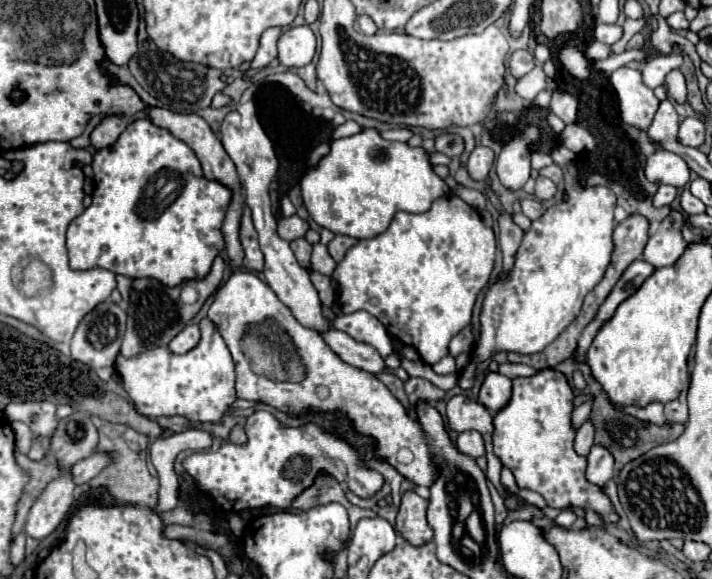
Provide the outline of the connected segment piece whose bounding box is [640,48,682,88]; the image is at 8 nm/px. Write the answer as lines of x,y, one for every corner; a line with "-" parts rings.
674,48
666,56
658,56
658,58
652,58
648,62
644,62
642,70
640,70
642,80
648,88
656,88
656,86
664,84
664,78
668,76
668,72
672,72
680,64
682,64
682,52
678,48

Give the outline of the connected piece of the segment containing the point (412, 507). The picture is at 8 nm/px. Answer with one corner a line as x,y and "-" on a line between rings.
408,490
402,494
402,502
400,502
394,528
412,546
422,546
432,540
432,528
426,522
426,506
428,502
422,496
418,496
414,490

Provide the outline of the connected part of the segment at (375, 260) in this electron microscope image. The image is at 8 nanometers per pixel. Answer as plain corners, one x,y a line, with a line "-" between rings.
448,194
448,196
442,196
442,198
436,198
432,202
432,208
428,212
422,212
422,214
410,214
410,212
396,212
396,216
392,218
392,224
388,226
386,232
382,232
380,236
376,238
370,238
370,240
358,240
356,246
352,246
346,256
338,262
332,278
338,282
340,286
340,306
342,306
342,312
356,312
356,310
366,310
370,312
372,316
376,316
388,330
390,336
394,336
396,340
400,340
402,344
406,346
414,346
422,358
422,362
426,362
428,366
434,366
440,358
448,356
448,342
462,330
470,324
470,318
472,318
472,308
474,308
474,302
476,302
476,296
478,292
488,284
490,280
490,274
492,274
492,268
494,268
494,256
496,256
496,236
492,232
492,228
488,228
480,214
468,206
462,198
454,196
454,194

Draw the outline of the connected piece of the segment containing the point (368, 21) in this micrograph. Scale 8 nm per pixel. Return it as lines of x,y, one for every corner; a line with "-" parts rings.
360,16
356,20
356,30
360,34
366,34
366,36
372,36
372,34
378,32
378,28
376,28
376,24
374,24
374,20
370,16

